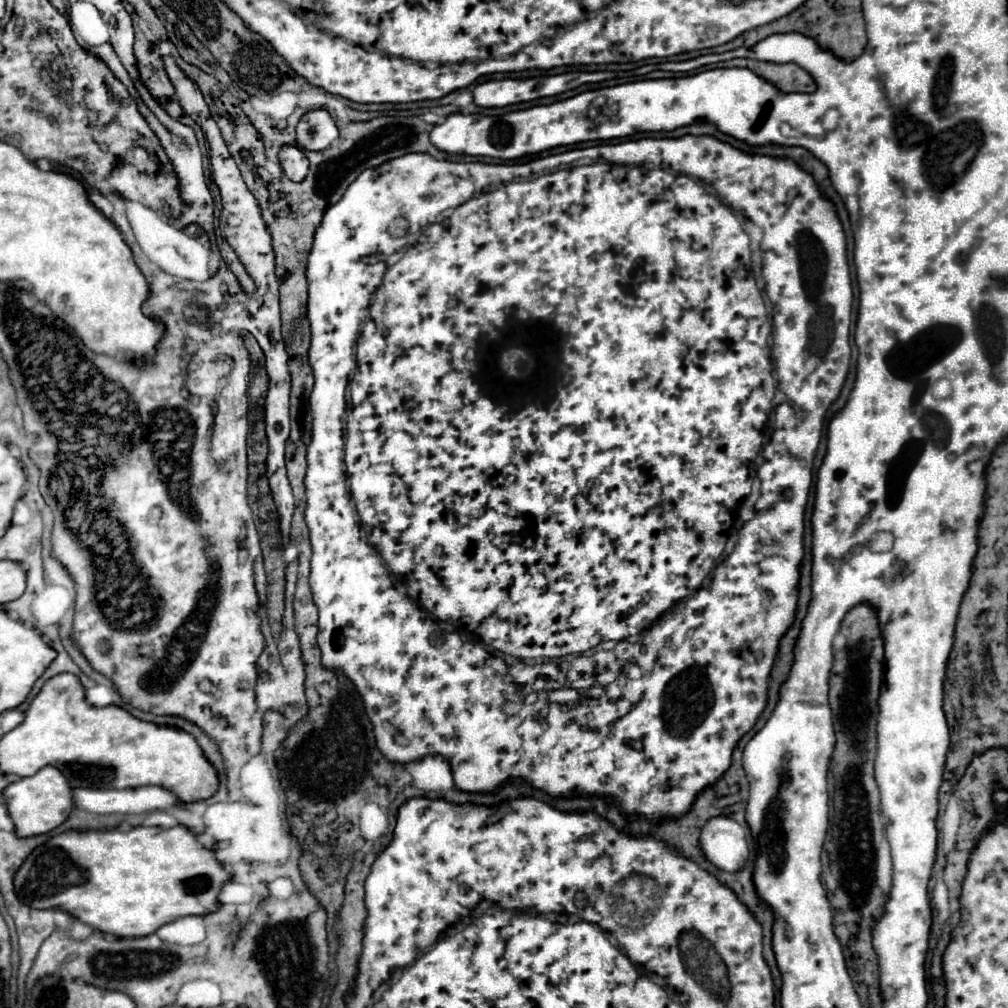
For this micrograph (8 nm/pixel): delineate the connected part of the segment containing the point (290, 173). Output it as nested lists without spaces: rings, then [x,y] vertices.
[[[286,144],[280,148],[278,156],[280,156],[280,166],[290,180],[300,182],[308,174],[308,158],[298,146]]]

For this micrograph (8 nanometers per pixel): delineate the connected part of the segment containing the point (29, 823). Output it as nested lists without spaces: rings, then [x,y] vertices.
[[[54,766],[42,768],[36,776],[20,778],[4,790],[8,812],[16,824],[18,836],[38,836],[58,828],[74,810],[74,796],[68,778]]]

